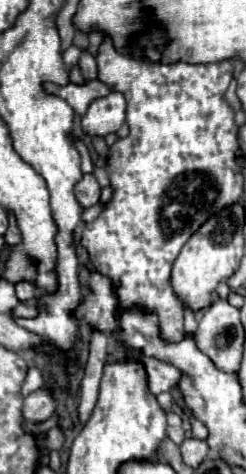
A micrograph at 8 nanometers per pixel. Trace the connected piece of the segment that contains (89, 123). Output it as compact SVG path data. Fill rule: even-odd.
M112 91L110 95L106 97L100 97L96 99L86 115L82 117L82 129L88 133L88 135L108 135L108 133L116 133L122 123L126 119L126 99L122 93L118 91Z

